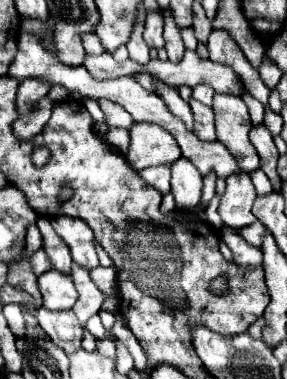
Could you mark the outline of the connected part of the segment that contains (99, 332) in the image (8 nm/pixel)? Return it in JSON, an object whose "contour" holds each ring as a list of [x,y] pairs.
{"contour":[[[98,315],[91,317],[87,321],[85,328],[89,330],[97,339],[103,338],[106,332]]]}

